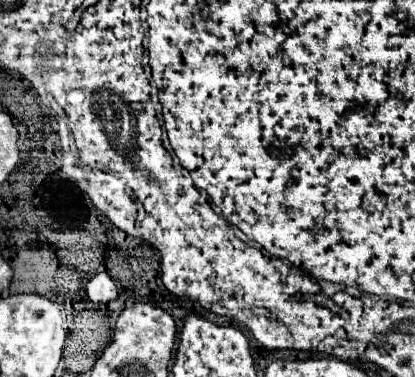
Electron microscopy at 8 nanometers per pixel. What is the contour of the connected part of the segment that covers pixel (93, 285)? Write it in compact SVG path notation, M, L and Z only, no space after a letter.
M102 271L98 275L94 275L88 283L86 283L86 295L90 301L94 303L108 303L112 299L116 299L118 295L118 287L116 283L112 281L112 277Z

